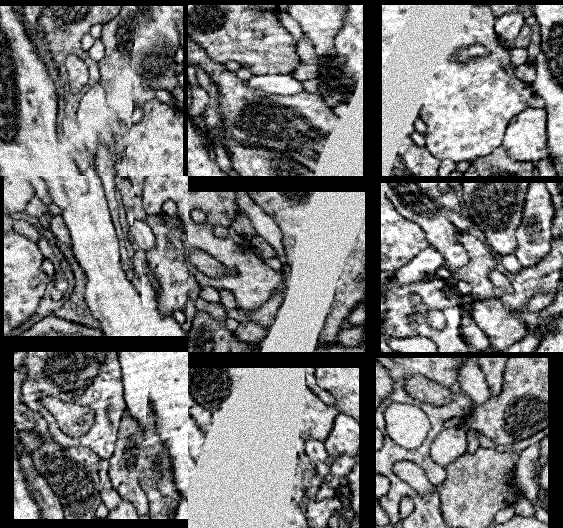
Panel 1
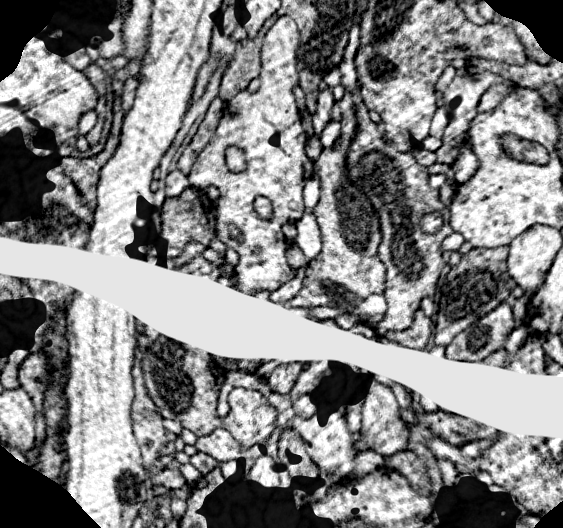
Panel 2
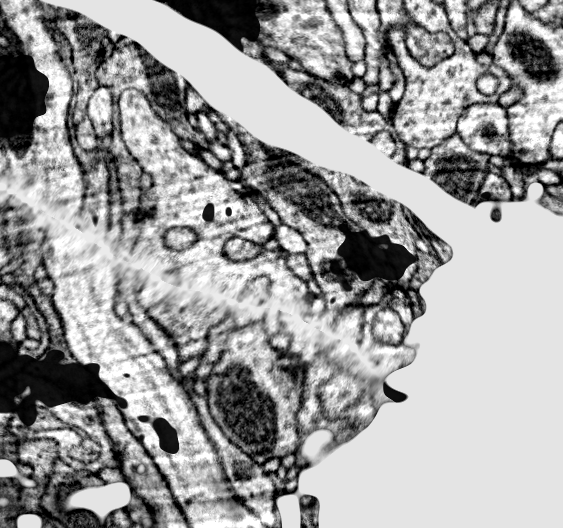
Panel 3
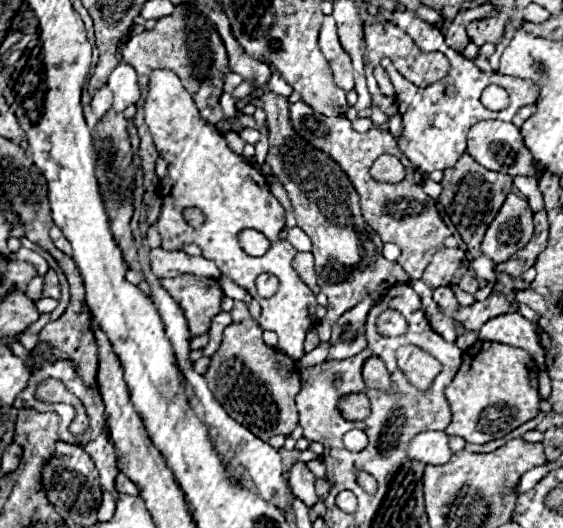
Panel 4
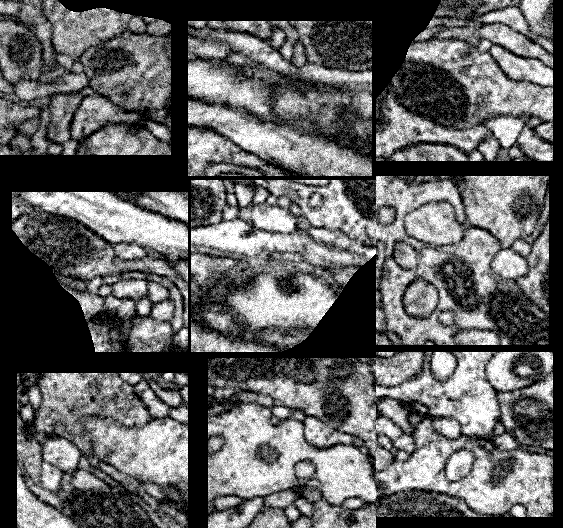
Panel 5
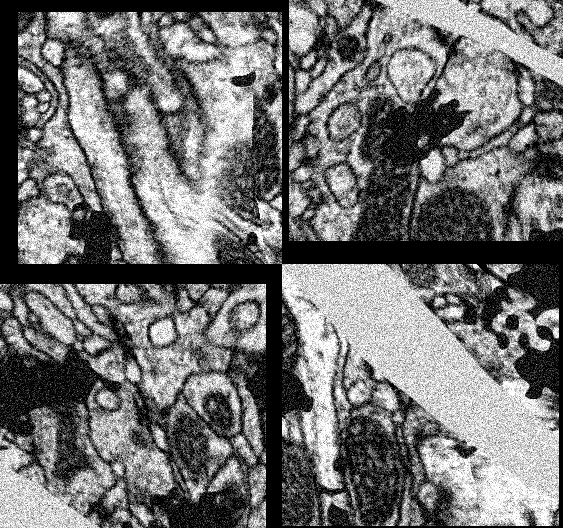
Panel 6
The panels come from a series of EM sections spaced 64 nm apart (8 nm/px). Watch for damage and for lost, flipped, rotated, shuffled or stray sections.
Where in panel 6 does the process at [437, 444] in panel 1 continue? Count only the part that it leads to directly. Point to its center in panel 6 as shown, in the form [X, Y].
[432, 164]

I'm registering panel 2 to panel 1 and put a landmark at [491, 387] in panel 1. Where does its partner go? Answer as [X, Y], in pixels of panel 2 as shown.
[343, 489]

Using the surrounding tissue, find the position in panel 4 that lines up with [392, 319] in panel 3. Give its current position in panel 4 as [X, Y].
[394, 316]

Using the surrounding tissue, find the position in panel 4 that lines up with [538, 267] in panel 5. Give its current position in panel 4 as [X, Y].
[455, 473]

